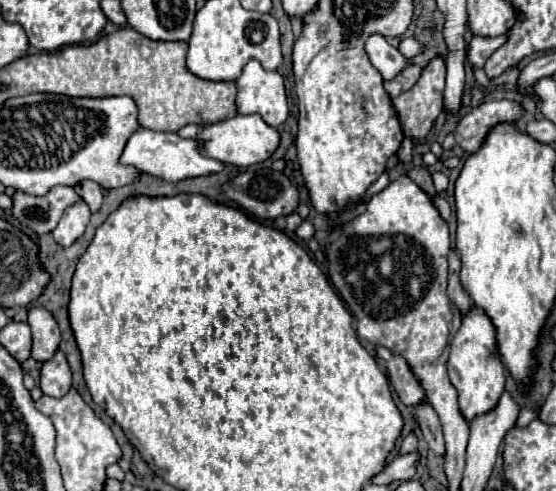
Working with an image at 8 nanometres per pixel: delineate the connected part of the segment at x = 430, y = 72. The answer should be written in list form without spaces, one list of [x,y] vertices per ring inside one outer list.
[[[435,56],[425,68],[415,86],[393,100],[393,108],[399,112],[399,122],[403,134],[411,140],[425,140],[431,132],[437,116],[443,112],[443,88],[445,88],[445,62],[441,56]]]

